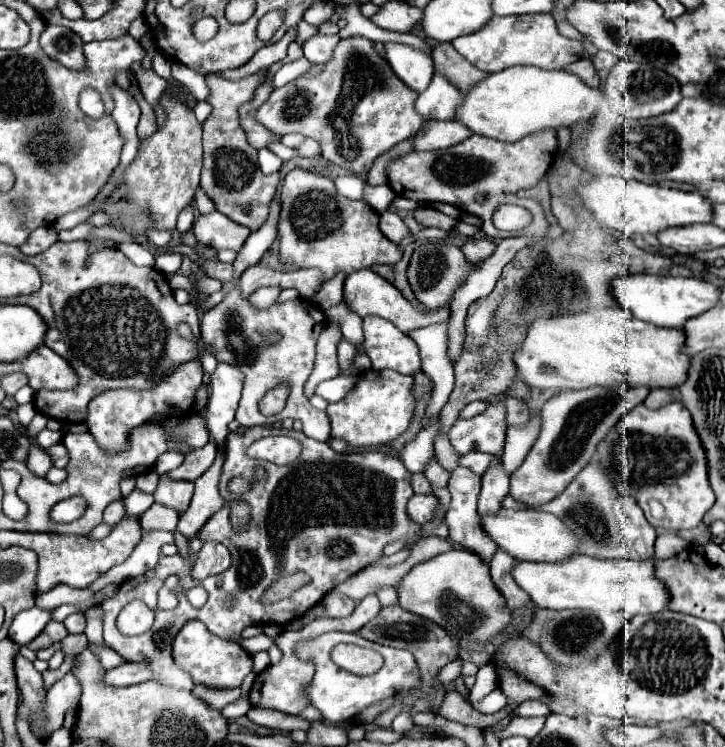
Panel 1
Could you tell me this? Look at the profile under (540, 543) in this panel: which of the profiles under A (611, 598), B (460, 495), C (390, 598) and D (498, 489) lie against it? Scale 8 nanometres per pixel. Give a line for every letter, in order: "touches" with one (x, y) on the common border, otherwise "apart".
A: touches (547, 561)
B: touches (486, 533)
C: apart
D: touches (491, 513)

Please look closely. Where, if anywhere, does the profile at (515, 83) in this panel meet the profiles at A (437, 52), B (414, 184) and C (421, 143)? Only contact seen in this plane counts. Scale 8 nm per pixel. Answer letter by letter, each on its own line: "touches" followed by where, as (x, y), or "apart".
A: touches (475, 83)
B: touches (512, 141)
C: touches (463, 125)

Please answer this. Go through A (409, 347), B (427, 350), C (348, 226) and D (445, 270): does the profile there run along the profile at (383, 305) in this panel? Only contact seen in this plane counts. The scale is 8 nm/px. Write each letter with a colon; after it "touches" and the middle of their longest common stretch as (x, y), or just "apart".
A: touches (388, 321)
B: touches (427, 325)
C: touches (359, 269)
D: touches (437, 309)

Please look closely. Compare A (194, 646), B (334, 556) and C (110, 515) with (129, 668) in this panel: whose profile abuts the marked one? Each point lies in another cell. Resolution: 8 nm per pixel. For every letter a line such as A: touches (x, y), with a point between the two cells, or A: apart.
A: apart
B: touches (147, 664)
C: apart

